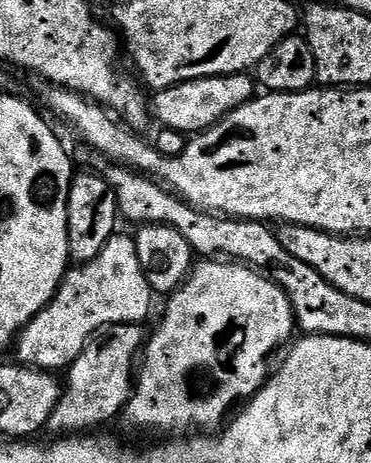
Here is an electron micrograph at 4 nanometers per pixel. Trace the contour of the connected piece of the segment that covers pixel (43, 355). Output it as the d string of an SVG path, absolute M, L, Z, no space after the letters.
M116 234L103 247L101 254L97 254L97 258L93 258L88 264L72 267L68 271L59 284L55 297L19 333L17 337L18 363L44 370L66 369L83 353L88 340L106 328L108 324L143 324L146 316L151 312L151 299L153 299L153 293L141 270L134 239L130 235Z

